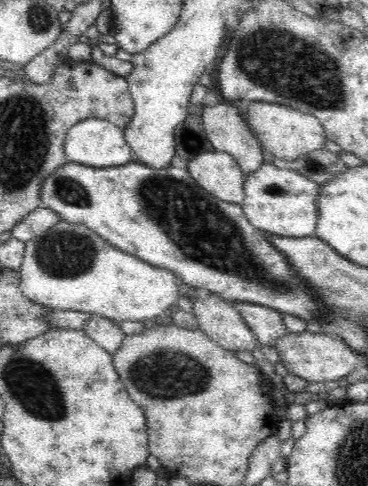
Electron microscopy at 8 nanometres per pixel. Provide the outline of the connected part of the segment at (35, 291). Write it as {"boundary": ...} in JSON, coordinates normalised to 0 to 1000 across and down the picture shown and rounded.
{"boundary":[[[166,453],[128,477],[68,500],[52,591],[71,613],[122,632],[239,642],[326,667],[340,658],[424,654],[440,642],[459,644],[476,636],[489,611],[478,574],[473,560],[321,514],[231,461],[190,461]]]}

